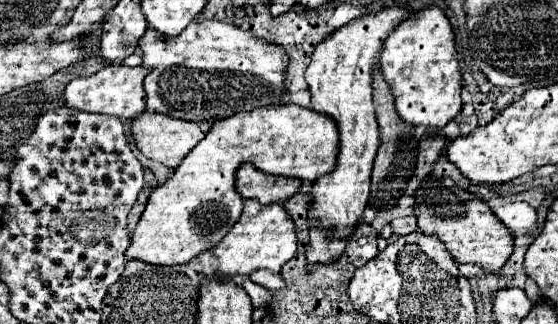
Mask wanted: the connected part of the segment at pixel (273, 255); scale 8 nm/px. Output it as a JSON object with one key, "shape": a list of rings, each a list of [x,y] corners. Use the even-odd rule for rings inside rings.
{"shape":[[[247,199],[239,221],[231,227],[231,231],[221,239],[219,245],[199,255],[201,275],[207,279],[229,281],[235,275],[251,275],[259,269],[267,269],[271,273],[281,273],[281,267],[295,255],[295,227],[289,219],[287,211],[273,205],[261,205],[255,199]]]}

